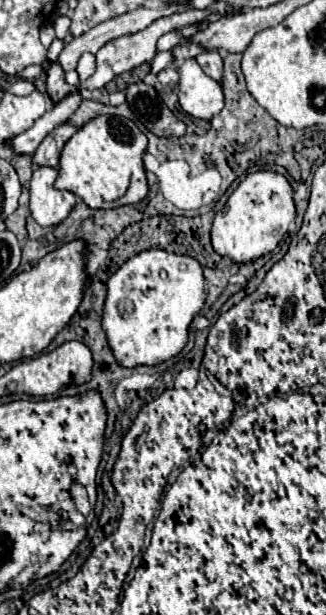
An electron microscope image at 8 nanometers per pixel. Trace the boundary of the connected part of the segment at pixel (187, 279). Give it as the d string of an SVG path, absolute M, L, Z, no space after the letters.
M159 248L145 250L129 258L109 278L101 326L121 366L155 366L177 356L185 348L189 324L203 304L205 278L195 258Z

